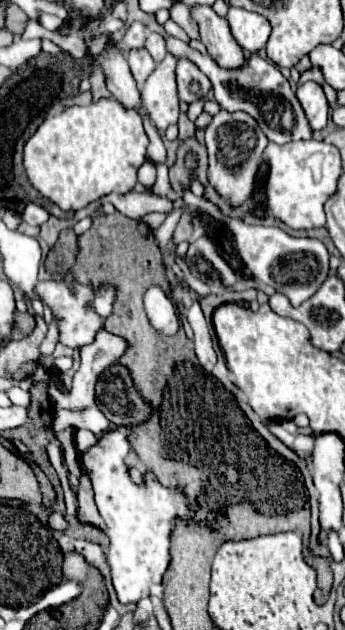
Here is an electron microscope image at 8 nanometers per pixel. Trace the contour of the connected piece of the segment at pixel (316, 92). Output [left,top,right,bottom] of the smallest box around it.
[297,82,329,132]

